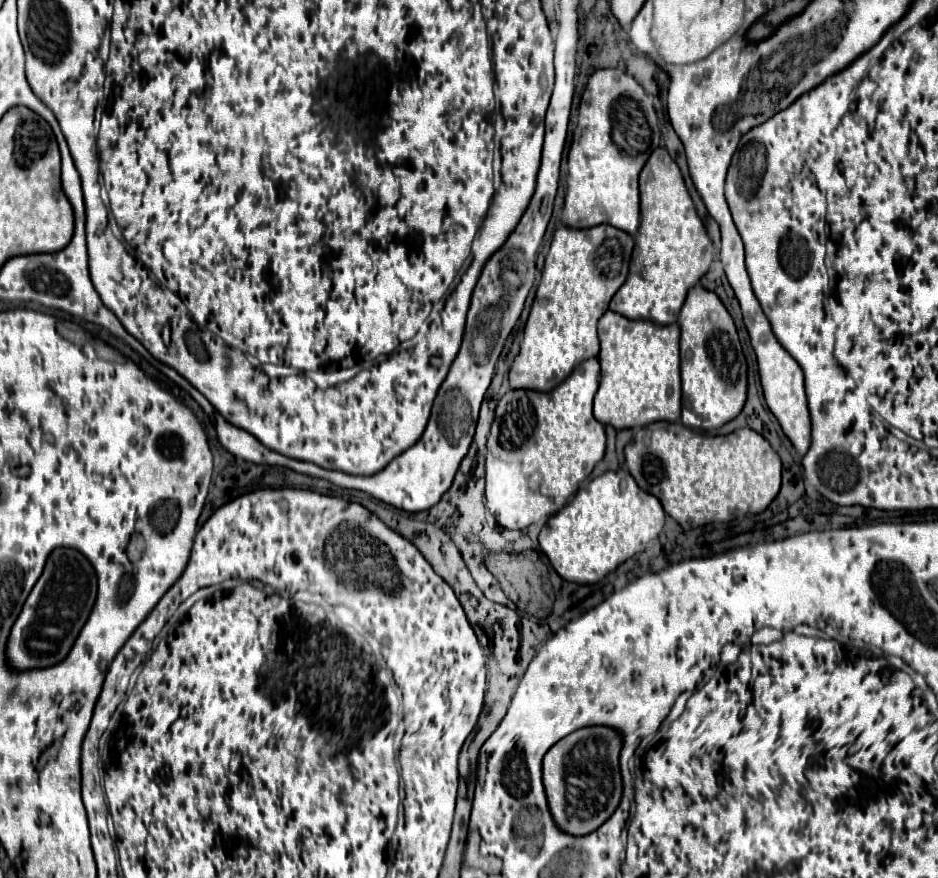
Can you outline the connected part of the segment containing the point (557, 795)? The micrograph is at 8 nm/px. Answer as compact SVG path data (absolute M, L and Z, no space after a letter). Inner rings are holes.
M590 726L556 742L544 756L544 788L554 824L570 836L586 836L600 828L620 804L622 776L618 756L622 738L608 726Z

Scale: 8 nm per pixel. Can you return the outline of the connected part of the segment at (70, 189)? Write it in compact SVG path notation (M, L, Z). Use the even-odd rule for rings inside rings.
M62 156L62 188L74 208L74 216L76 216L76 236L84 234L84 196L82 196L82 184L80 184L80 174L74 166L72 156Z

